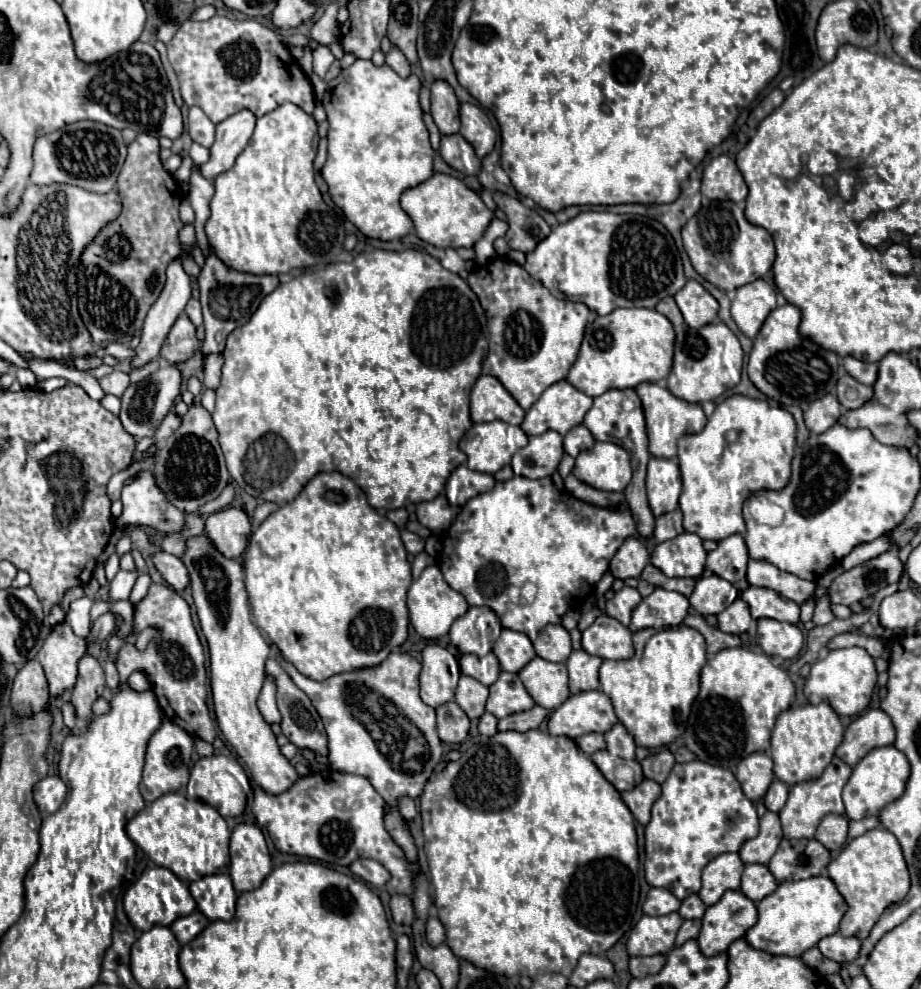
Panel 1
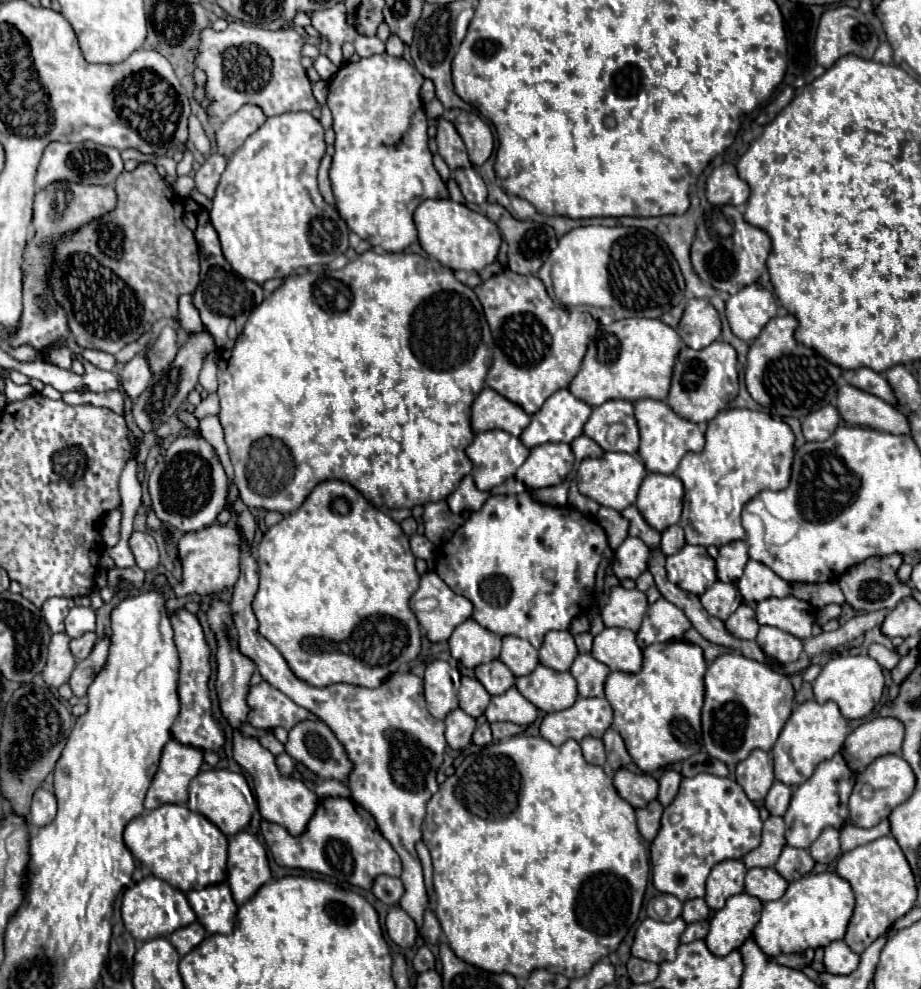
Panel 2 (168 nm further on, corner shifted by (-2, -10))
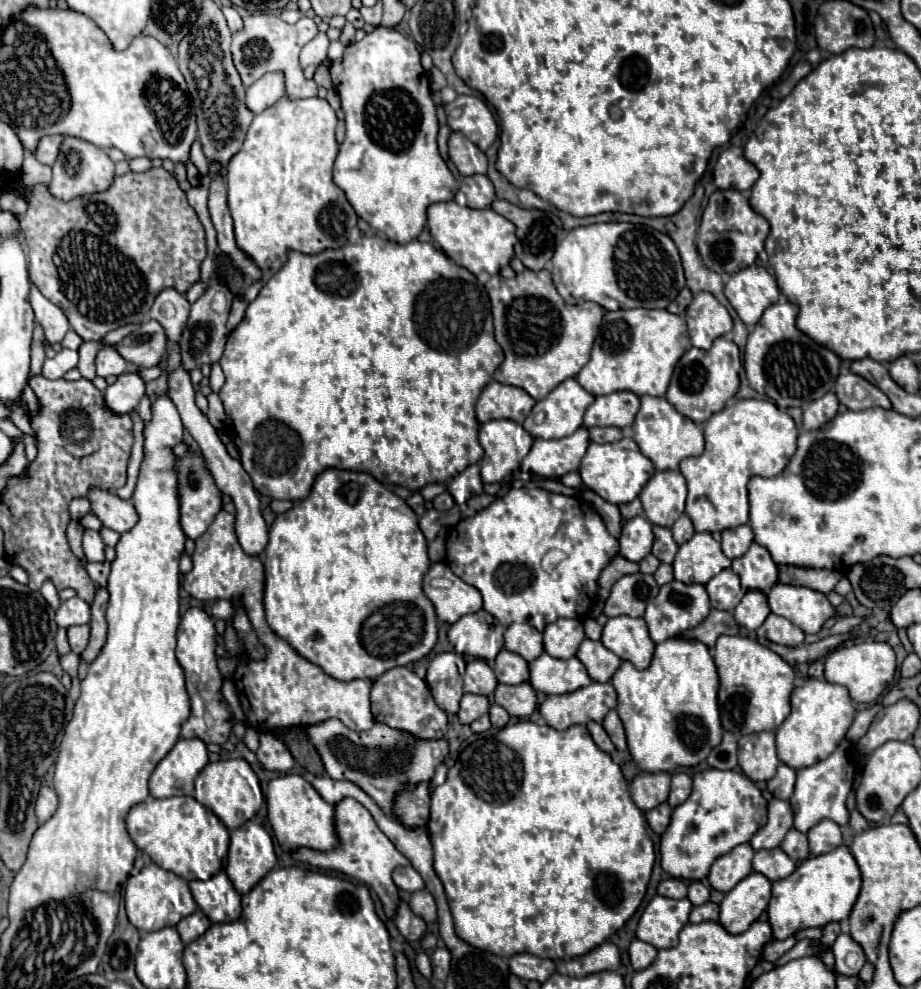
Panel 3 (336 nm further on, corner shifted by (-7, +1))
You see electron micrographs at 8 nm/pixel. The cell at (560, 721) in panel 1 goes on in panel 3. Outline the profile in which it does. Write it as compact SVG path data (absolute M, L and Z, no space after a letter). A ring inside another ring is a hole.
M591 683L573 693L549 695L541 705L539 713L549 727L565 731L571 725L585 725L589 721L601 723L603 717L615 709L617 693L611 683Z

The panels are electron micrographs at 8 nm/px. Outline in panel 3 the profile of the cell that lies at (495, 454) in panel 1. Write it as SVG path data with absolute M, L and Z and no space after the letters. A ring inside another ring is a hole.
M487 421L479 429L485 457L479 461L483 483L499 483L511 475L529 453L533 437L515 421Z

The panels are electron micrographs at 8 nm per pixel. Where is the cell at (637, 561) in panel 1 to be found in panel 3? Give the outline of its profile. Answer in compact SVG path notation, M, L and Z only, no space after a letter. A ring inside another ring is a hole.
M645 517L629 519L619 537L619 553L629 561L639 563L651 553L651 545L653 545L651 523Z

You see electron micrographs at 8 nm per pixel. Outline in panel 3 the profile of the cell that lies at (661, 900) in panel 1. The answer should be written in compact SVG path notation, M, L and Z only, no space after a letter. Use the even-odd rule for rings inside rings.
M667 879L661 881L657 887L657 893L663 897L673 897L673 899L685 899L687 897L687 883L681 879Z

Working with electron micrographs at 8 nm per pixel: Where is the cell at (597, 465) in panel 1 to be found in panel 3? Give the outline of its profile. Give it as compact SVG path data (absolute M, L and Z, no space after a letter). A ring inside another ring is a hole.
M623 437L621 441L615 441L615 443L603 443L603 445L591 443L579 467L579 475L583 483L599 497L615 505L633 501L643 489L643 485L649 481L653 471L655 471L653 463L639 451L637 443L629 437Z

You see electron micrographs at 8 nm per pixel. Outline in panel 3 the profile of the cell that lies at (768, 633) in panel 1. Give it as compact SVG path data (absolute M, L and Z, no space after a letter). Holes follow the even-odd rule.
M771 613L765 623L757 629L757 637L761 639L769 639L773 643L779 643L779 645L789 645L789 647L797 647L803 643L805 639L805 633L793 625L791 621L787 621L785 617L779 617L775 613Z

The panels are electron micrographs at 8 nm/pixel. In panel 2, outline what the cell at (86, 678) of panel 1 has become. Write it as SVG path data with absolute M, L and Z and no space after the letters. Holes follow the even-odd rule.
M102 636L96 640L94 650L90 652L90 656L86 660L80 660L70 676L70 688L74 692L74 696L84 698L88 684L92 684L92 676L96 676L96 672L100 672L100 668L104 666L104 660L108 658L108 646L110 646L110 638Z

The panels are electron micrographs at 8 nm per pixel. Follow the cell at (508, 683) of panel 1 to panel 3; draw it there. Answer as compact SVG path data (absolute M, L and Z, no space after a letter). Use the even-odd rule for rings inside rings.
M529 683L497 685L495 703L513 717L529 717L537 709L537 693Z

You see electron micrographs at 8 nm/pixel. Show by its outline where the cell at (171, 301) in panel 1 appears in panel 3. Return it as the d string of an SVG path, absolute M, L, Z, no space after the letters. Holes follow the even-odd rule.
M133 367L117 377L105 391L105 405L115 413L131 413L145 395L145 379L139 367Z

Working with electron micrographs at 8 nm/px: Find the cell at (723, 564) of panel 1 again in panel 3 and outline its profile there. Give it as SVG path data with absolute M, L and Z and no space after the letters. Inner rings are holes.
M741 525L741 527L735 527L735 529L723 531L721 547L723 547L725 557L729 557L729 559L743 557L751 543L753 543L753 531L751 531L749 525Z

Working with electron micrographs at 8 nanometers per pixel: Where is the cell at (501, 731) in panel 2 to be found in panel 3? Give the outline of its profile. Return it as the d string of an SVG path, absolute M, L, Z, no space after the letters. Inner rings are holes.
M493 705L491 709L489 709L489 717L491 717L491 723L493 723L493 727L497 727L497 729L501 729L501 727L505 727L507 723L509 723L509 713L503 709L503 707L499 707L499 705Z

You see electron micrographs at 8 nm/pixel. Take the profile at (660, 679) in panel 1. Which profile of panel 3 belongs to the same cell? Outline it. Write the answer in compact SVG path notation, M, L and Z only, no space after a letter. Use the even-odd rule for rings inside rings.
M667 639L655 645L653 661L647 669L639 671L629 661L623 661L617 673L611 679L617 691L617 713L623 721L627 733L627 745L633 759L639 763L643 771L675 771L677 767L697 765L703 763L709 751L719 745L723 729L719 721L719 705L717 705L717 669L713 657L709 655L707 645L701 641L687 641L687 639Z

